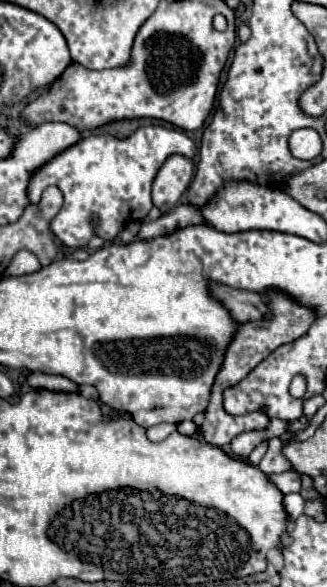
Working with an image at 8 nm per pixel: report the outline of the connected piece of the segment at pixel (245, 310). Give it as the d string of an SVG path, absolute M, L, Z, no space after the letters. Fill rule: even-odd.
M211 285L211 293L231 311L231 315L241 321L261 321L263 317L269 317L271 311L263 303L263 297L259 293L251 291L237 291L223 285Z

